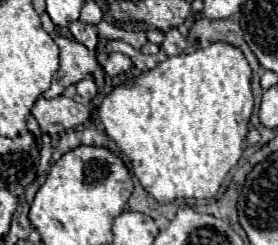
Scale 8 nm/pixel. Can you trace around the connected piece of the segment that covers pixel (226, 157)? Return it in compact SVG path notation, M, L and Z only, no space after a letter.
M215 41L193 53L165 59L149 73L115 87L99 107L99 119L105 125L105 133L123 153L129 155L141 185L159 203L213 197L229 169L241 159L251 113L251 67L239 47L223 41Z

